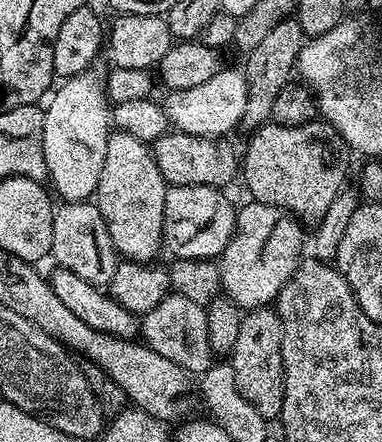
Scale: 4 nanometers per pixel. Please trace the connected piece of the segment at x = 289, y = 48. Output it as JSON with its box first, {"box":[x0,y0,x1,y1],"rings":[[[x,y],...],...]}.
{"box":[241,16,305,132],"rings":[[[292,16],[281,20],[281,24],[277,24],[277,28],[273,28],[273,32],[268,32],[265,40],[261,40],[261,44],[257,44],[257,48],[253,48],[253,52],[246,55],[247,100],[241,123],[242,129],[254,132],[260,126],[268,125],[273,103],[277,101],[277,92],[281,92],[281,88],[285,88],[285,84],[292,81],[296,73],[304,41],[305,35],[301,24]]]}

